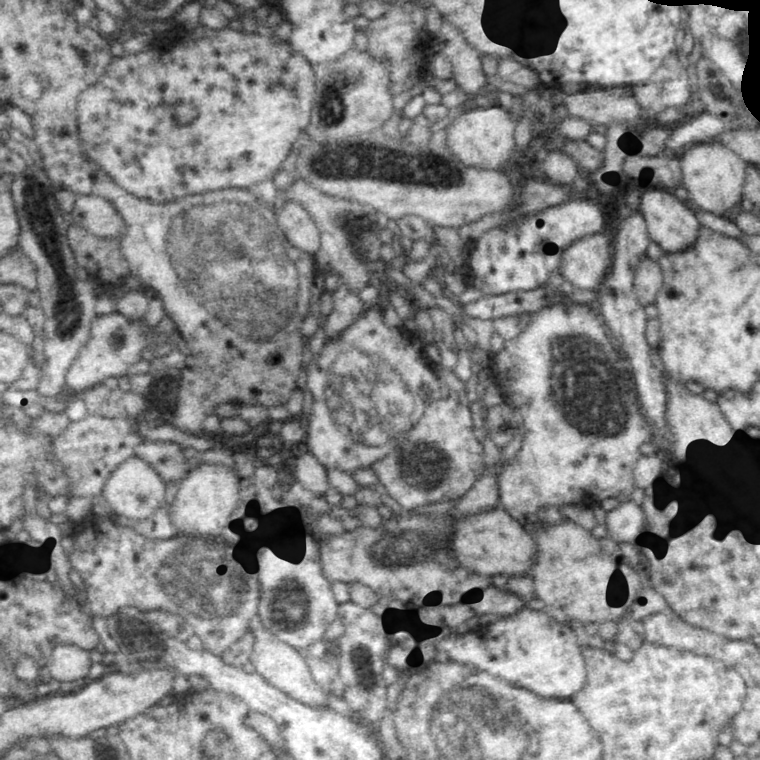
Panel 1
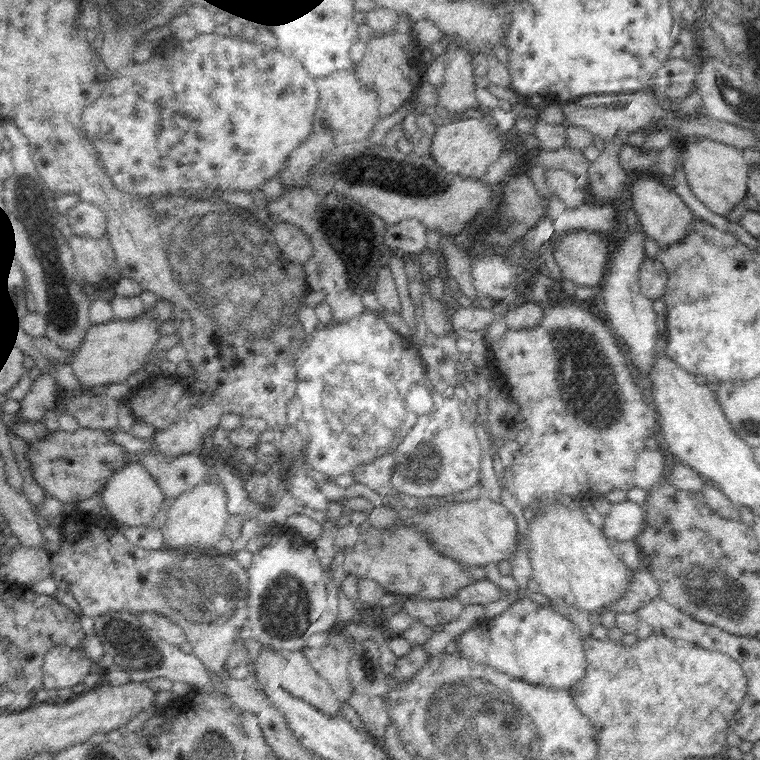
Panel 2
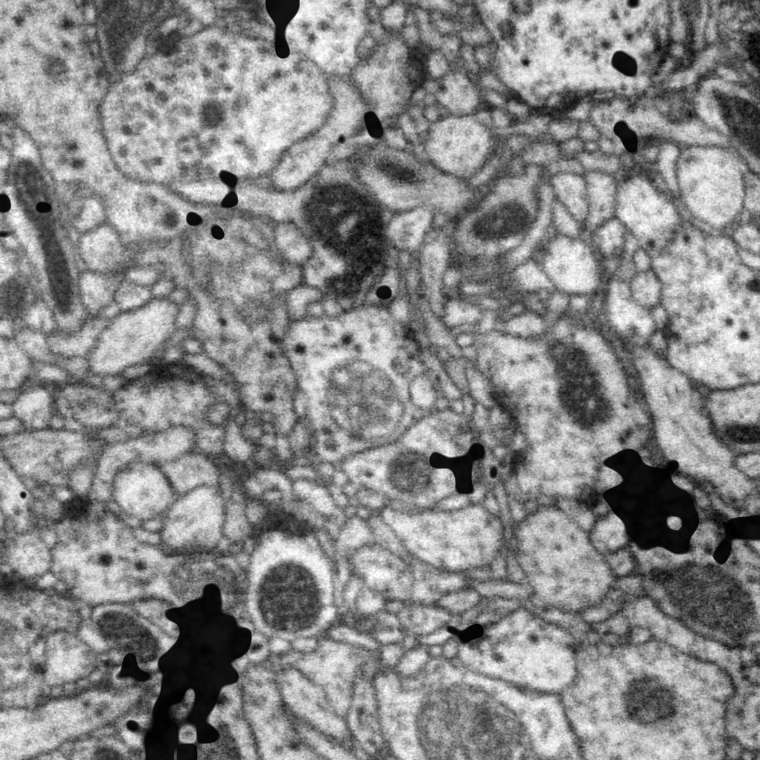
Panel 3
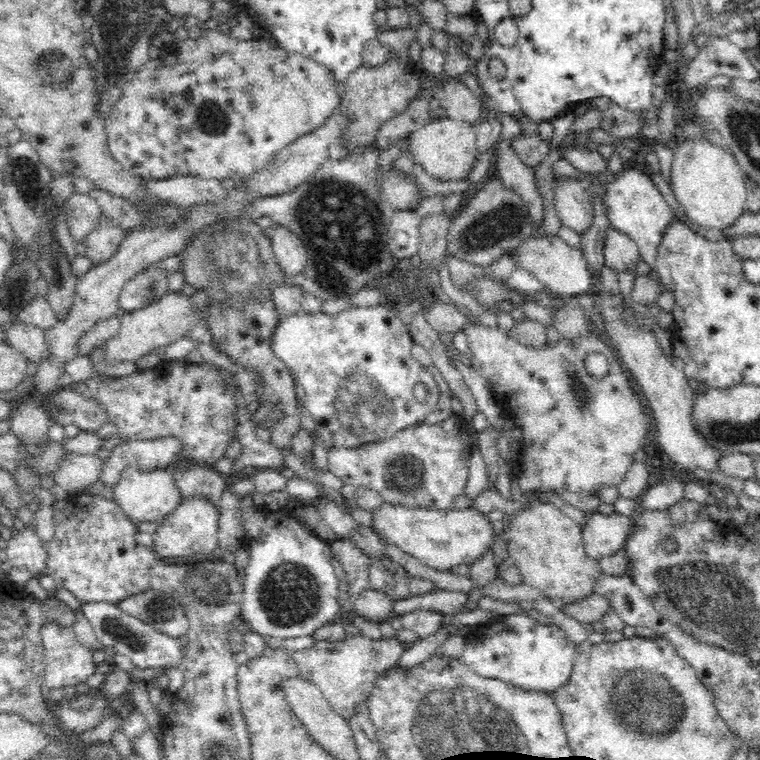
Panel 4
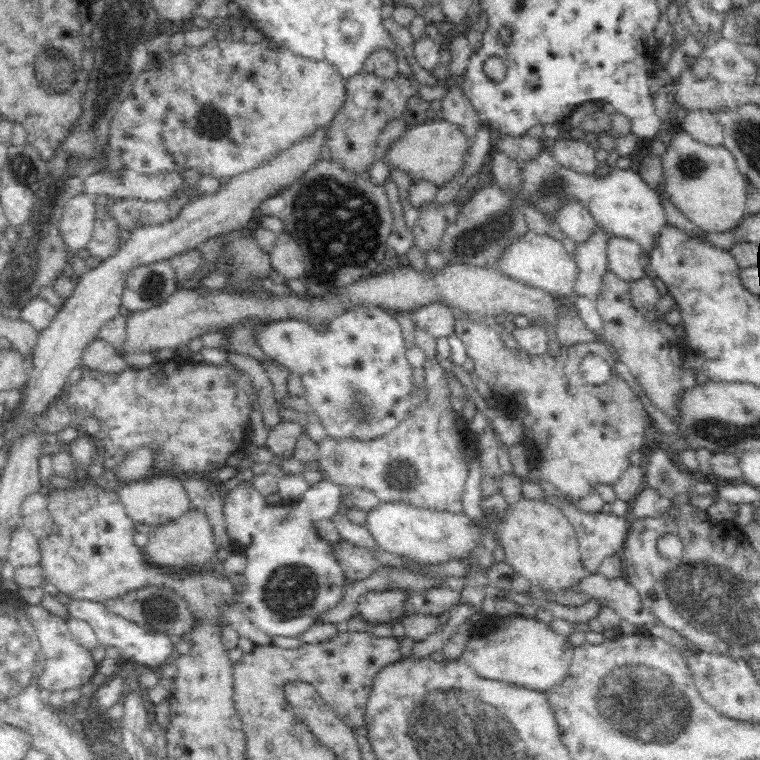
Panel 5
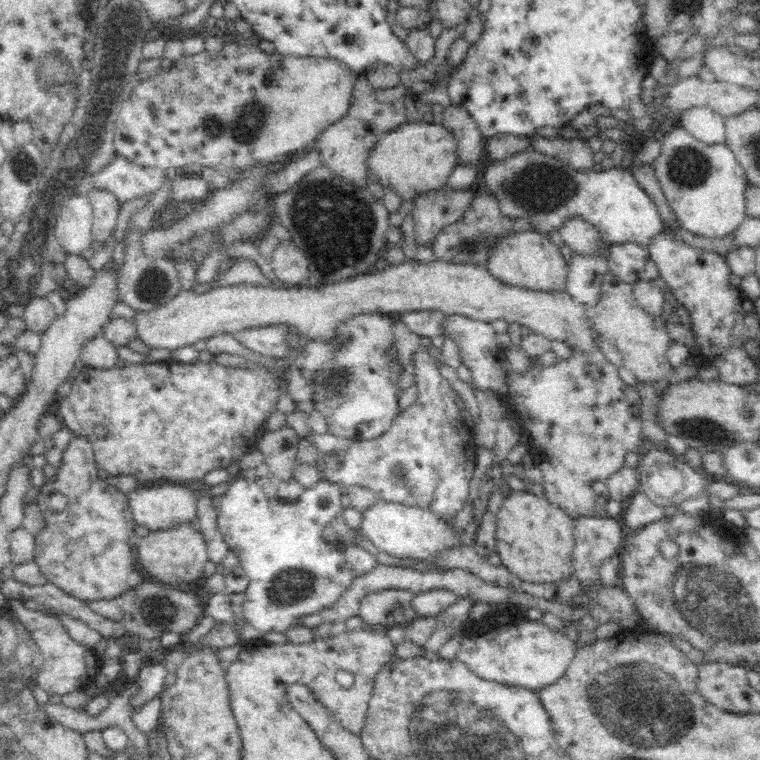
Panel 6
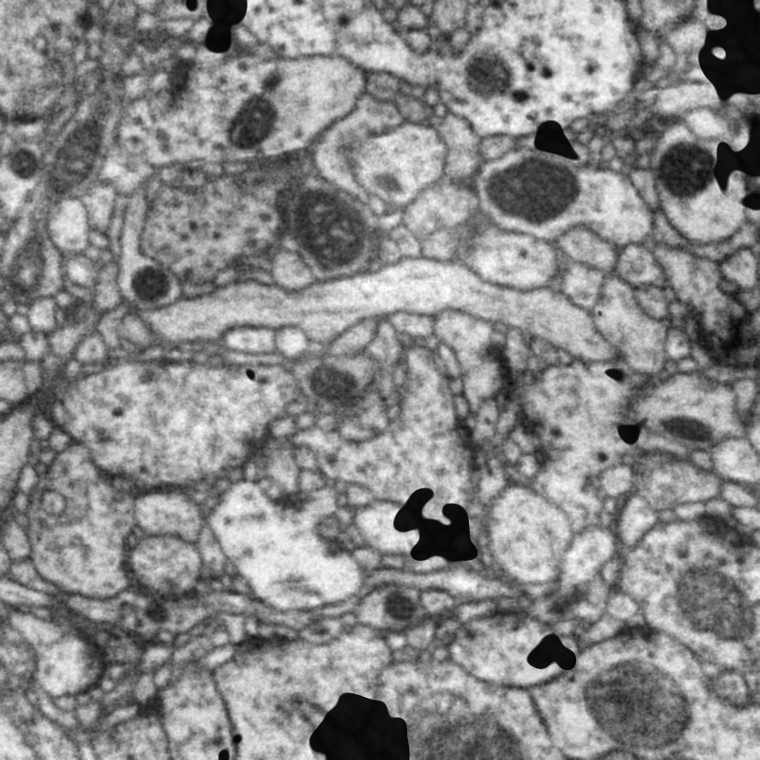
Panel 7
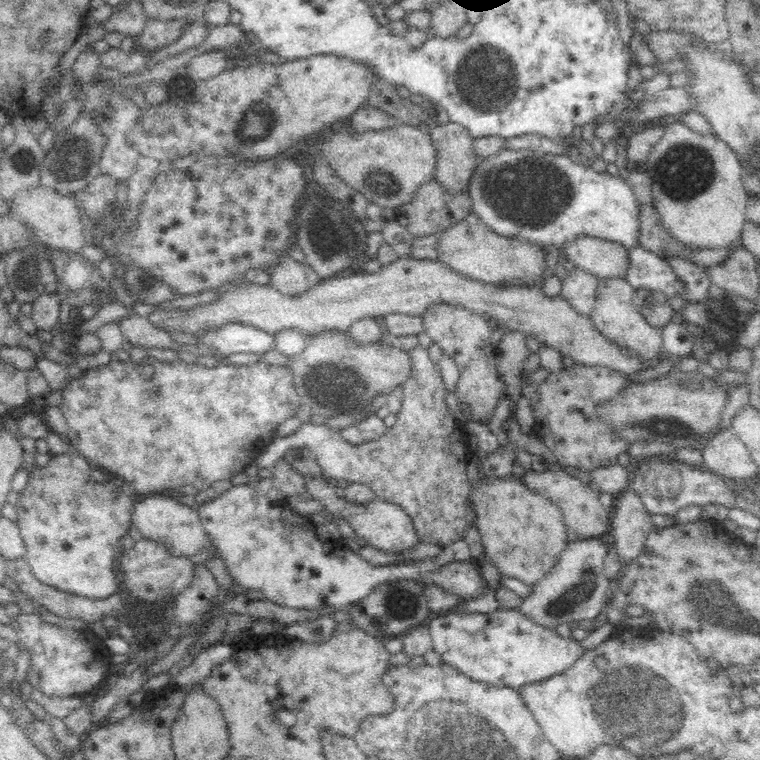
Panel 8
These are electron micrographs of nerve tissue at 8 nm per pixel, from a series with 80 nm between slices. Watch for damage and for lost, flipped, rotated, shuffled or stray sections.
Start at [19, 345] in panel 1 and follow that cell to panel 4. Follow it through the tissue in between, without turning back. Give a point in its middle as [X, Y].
[6, 367]

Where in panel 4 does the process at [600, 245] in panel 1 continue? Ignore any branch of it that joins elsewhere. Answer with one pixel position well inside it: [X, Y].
[563, 270]

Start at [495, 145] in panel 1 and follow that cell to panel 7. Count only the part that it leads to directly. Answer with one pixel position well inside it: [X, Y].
[396, 165]

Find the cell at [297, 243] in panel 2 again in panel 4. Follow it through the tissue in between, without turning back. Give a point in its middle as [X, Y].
[290, 252]

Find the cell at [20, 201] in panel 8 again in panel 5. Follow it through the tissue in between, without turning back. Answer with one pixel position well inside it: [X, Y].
[76, 225]

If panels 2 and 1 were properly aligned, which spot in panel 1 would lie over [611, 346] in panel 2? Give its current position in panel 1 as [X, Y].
[607, 353]

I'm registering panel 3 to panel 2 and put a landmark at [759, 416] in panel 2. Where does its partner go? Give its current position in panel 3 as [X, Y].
[755, 423]

